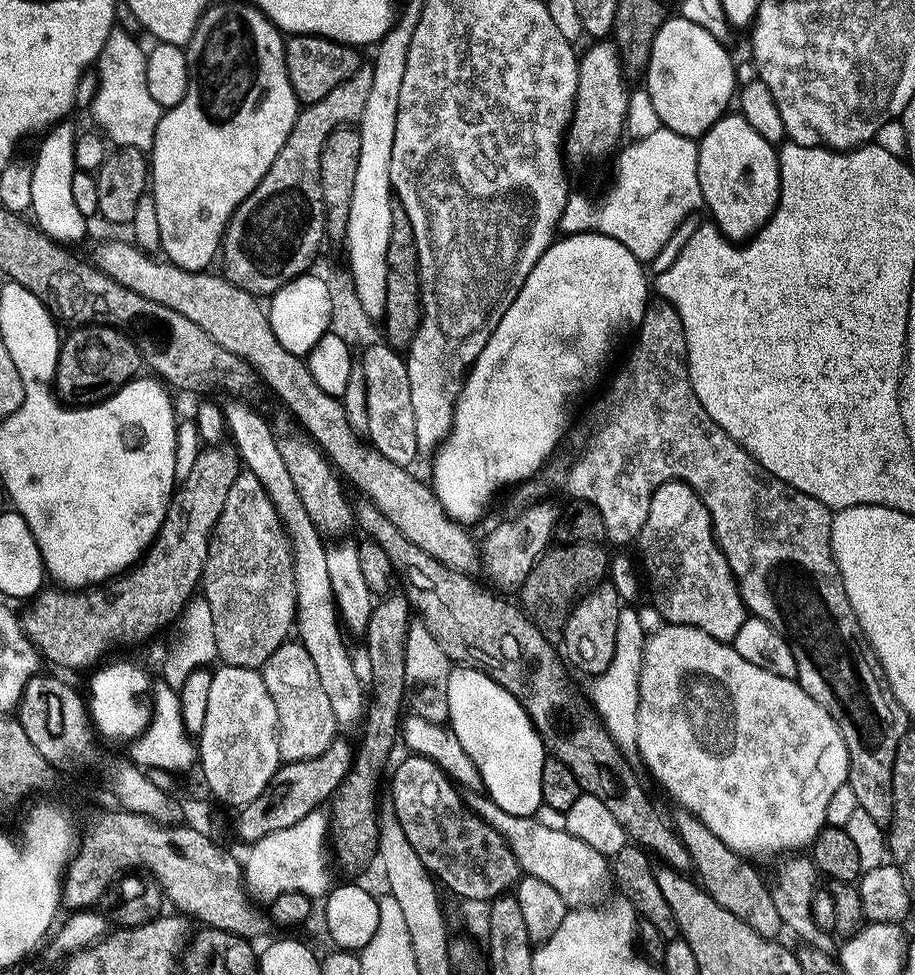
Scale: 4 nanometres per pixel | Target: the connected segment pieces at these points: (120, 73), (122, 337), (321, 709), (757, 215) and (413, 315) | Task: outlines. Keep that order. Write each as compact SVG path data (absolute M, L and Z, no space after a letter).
M117 30L110 34L110 42L102 50L98 61L100 85L92 100L92 120L99 131L116 148L133 148L151 153L158 126L166 109L154 102L147 82L147 62L149 53L128 32Z
M76 326L72 332L63 337L60 345L60 361L56 371L56 382L54 391L65 405L75 406L80 410L91 409L93 404L101 404L102 401L110 399L114 394L118 394L141 375L140 367L145 367L146 361L140 352L135 340L126 332L119 328L93 328L91 326Z
M289 642L276 651L263 666L266 690L270 690L270 698L274 698L274 707L278 710L278 750L284 764L310 762L327 752L328 748L338 739L338 725L334 709L330 704L329 695L322 686L318 669L310 654L300 642Z
M726 114L699 141L698 182L704 195L703 207L712 211L711 219L720 233L733 242L747 242L772 220L780 201L780 158L777 149L742 114Z
M396 202L393 206L393 225L390 229L389 248L389 281L386 291L386 310L382 321L382 327L388 337L386 343L395 350L407 350L412 347L414 338L420 329L420 323L424 317L424 307L420 297L420 259L418 258L418 244L414 238L414 226L410 226L410 218L404 207Z

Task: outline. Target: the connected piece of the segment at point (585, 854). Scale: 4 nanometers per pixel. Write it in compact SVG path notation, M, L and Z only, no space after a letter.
M472 794L467 797L468 806L473 812L483 818L504 841L510 846L514 858L518 858L520 870L524 876L533 876L541 882L547 882L552 889L558 890L562 902L566 902L569 910L590 908L604 892L604 887L610 884L609 857L598 854L586 842L574 838L563 827L551 828L543 824L536 816L518 818L514 814L506 814L493 800L484 794Z

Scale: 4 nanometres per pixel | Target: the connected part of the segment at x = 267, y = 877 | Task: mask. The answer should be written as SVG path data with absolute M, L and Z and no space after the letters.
M319 810L310 814L304 821L298 822L290 829L280 830L278 833L270 834L269 837L262 838L261 841L253 843L250 850L252 853L248 856L248 864L246 860L243 865L244 883L249 897L261 905L271 906L284 894L298 894L299 892L311 898L318 898L318 896L324 898L331 893L334 887L332 872L328 869L328 860L330 864L330 820L323 811Z

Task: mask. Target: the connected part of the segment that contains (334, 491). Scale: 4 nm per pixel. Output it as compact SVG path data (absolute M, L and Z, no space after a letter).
M281 435L277 442L279 453L282 454L282 459L290 470L291 481L294 482L302 505L305 506L306 513L309 514L310 521L317 530L328 538L329 536L344 536L351 528L354 528L354 504L352 508L347 494L344 493L345 485L324 451L313 442L311 436L299 435Z

